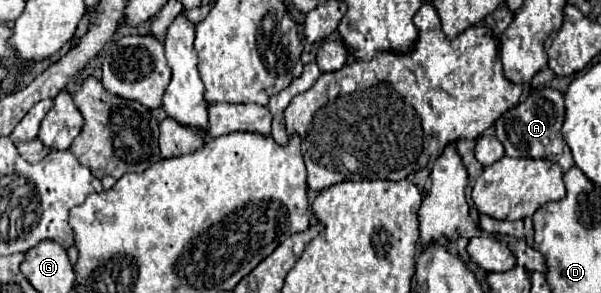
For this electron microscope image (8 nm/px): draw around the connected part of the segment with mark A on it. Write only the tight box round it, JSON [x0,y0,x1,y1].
[495,88,573,172]

